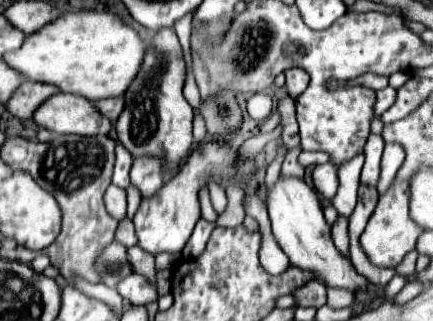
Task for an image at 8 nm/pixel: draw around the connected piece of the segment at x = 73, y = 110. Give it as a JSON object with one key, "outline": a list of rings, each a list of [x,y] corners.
{"outline":[[[57,92],[33,112],[33,122],[55,134],[97,136],[109,134],[113,122],[97,112],[83,96]]]}

